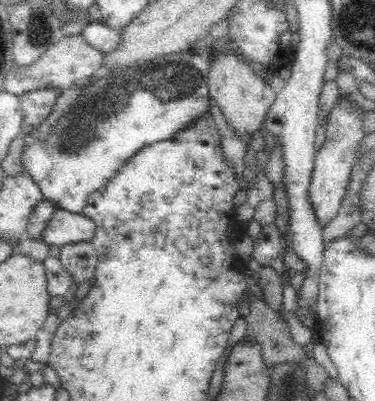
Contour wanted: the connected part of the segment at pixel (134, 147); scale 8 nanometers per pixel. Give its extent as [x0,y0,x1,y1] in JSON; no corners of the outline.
[23,50,210,214]

